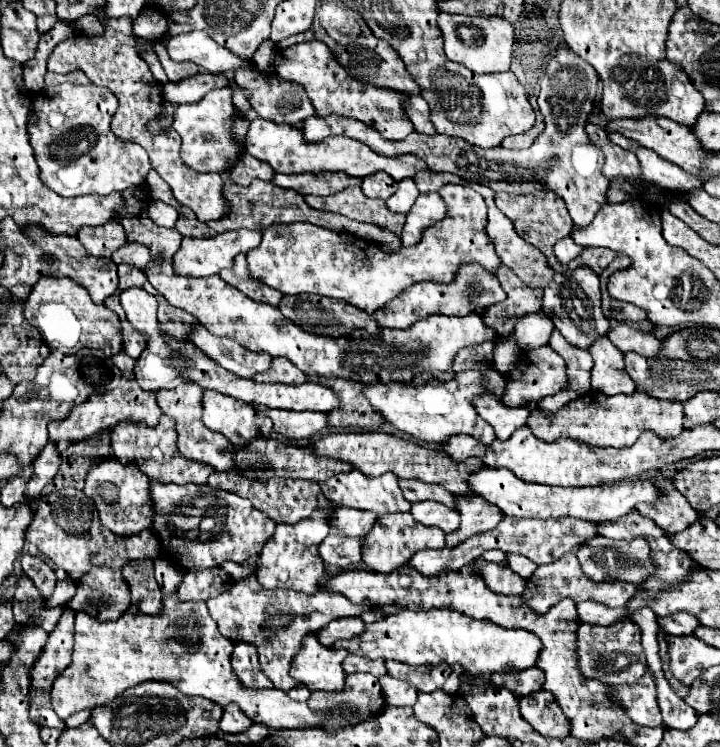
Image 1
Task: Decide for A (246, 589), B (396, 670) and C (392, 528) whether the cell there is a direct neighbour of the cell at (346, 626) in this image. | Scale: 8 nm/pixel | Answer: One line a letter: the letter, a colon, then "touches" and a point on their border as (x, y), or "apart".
A: touches (334, 619)
B: apart
C: apart

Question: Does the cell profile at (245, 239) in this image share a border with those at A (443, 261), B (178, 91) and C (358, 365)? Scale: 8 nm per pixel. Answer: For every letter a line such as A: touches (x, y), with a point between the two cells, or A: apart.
A: touches (258, 245)
B: apart
C: touches (184, 275)

